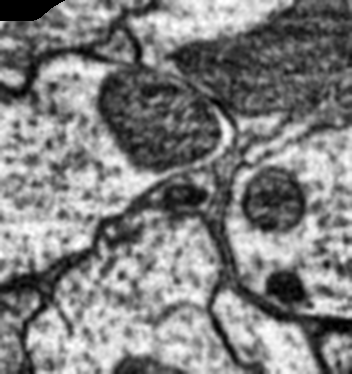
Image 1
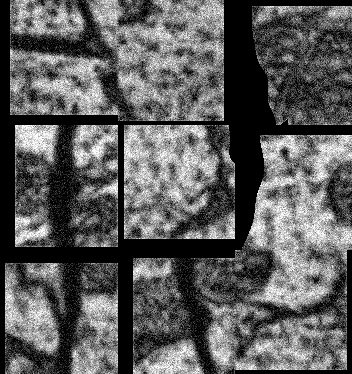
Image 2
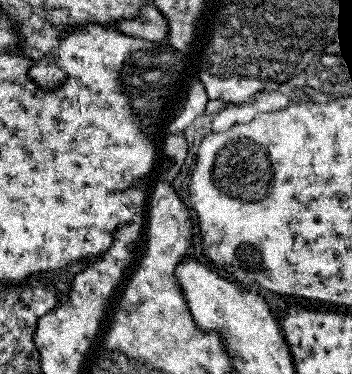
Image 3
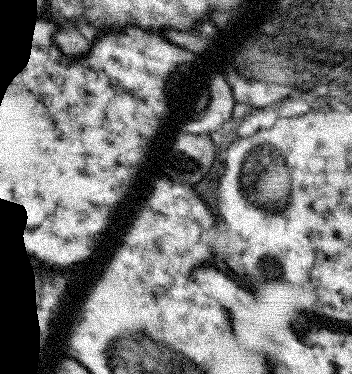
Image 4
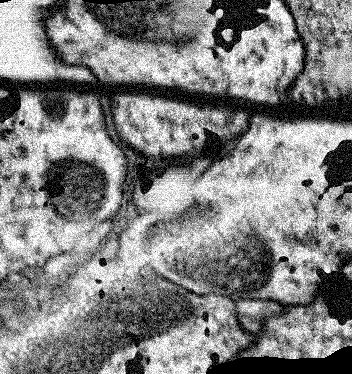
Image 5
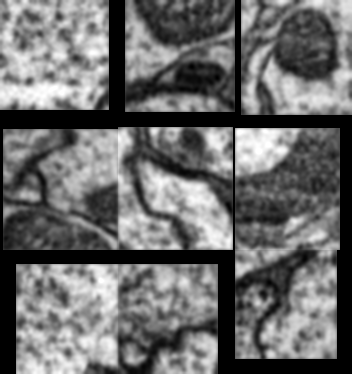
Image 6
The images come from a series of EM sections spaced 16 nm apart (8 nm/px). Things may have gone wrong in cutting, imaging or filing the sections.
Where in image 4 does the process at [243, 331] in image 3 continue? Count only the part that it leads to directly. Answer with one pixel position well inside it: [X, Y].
[305, 372]

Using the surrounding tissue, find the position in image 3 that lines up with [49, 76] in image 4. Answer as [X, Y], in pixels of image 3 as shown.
[23, 109]

